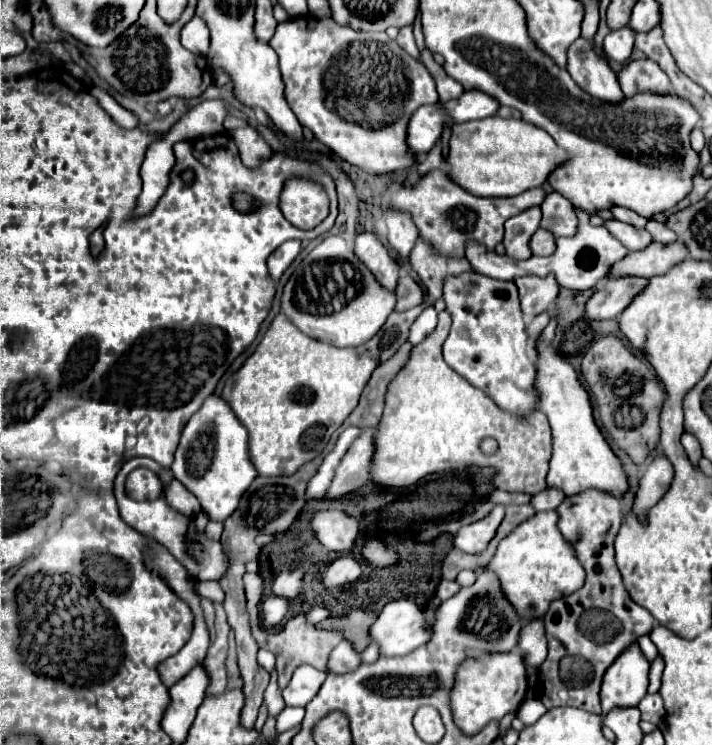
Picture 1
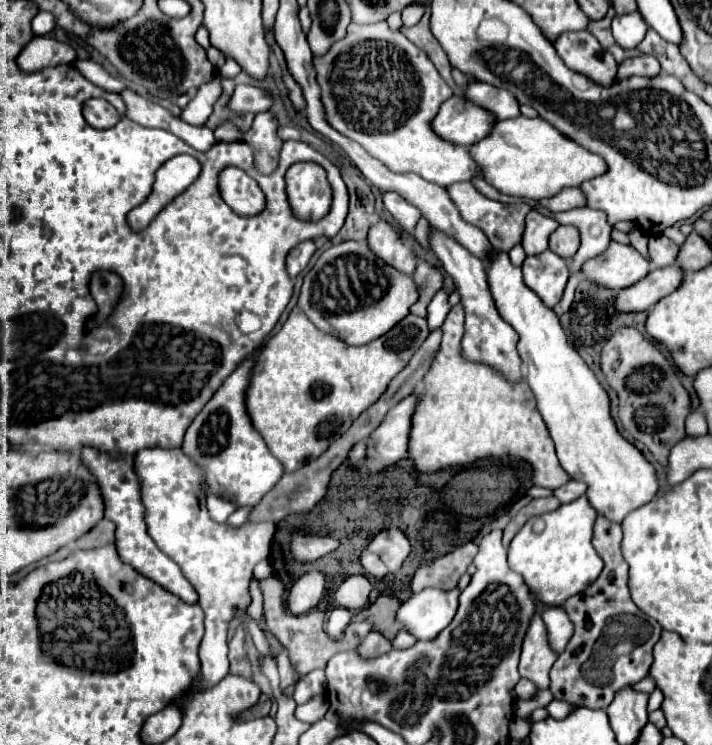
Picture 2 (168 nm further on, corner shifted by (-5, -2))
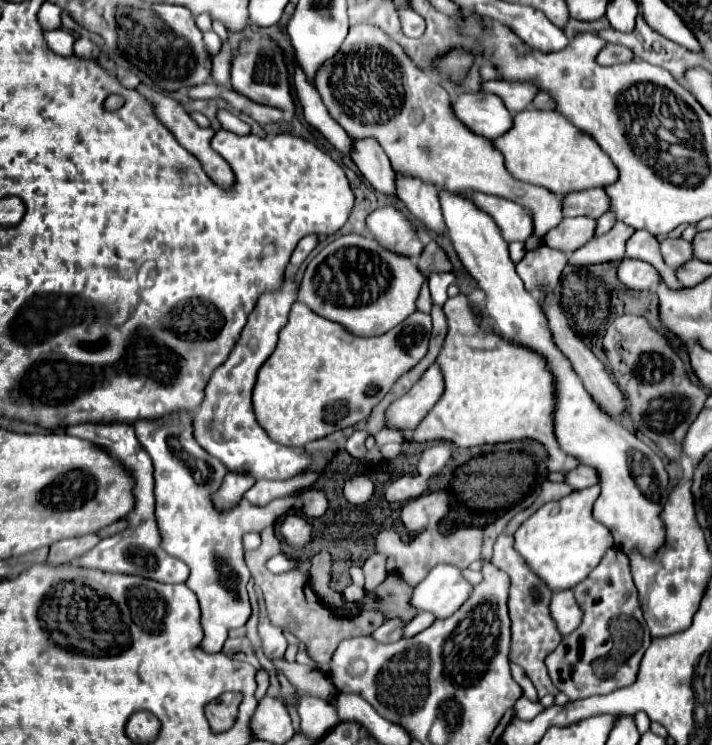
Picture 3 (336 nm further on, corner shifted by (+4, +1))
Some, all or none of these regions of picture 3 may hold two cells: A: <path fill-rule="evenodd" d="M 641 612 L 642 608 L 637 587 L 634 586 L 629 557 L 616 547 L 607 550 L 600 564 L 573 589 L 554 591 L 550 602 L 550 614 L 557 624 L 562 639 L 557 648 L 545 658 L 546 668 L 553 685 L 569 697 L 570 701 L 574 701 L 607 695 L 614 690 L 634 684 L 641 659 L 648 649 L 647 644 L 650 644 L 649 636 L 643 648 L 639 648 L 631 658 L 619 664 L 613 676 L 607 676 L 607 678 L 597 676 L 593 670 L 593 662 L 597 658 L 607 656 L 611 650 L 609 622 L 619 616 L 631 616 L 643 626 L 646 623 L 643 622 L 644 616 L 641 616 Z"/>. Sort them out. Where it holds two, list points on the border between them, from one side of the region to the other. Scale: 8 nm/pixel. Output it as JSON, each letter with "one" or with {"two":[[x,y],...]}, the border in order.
{"A":{"two":[[573,589],[573,596],[581,608],[581,620],[574,630],[562,637]]}}

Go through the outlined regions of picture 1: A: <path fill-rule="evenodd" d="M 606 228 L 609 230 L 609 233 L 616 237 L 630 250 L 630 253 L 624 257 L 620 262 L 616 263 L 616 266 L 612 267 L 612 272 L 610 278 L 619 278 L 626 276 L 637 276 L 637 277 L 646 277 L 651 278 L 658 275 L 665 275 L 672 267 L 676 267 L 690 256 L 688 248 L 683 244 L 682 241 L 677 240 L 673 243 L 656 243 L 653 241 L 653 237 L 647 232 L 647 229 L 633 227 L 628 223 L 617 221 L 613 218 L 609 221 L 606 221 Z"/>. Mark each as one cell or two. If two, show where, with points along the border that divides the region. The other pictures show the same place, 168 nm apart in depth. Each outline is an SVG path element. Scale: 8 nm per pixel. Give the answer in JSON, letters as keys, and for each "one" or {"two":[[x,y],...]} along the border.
{"A":{"two":[[654,242],[651,242],[642,250],[630,251]]}}

